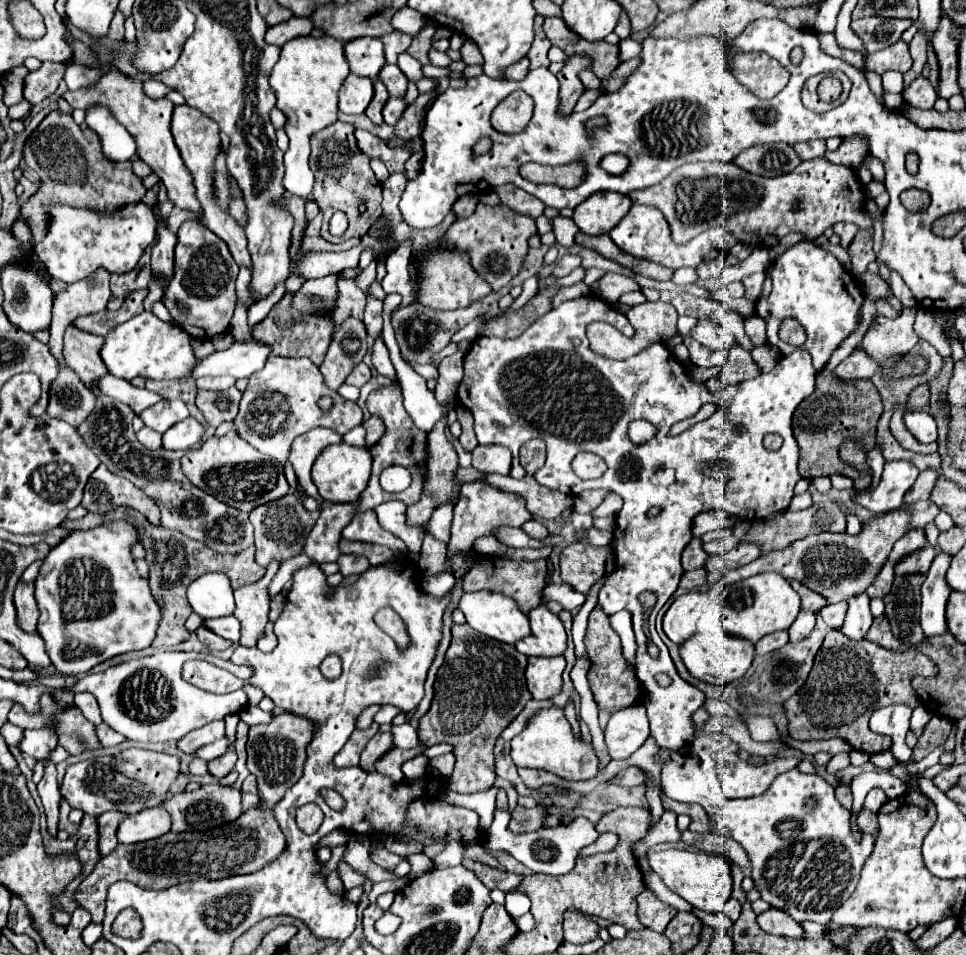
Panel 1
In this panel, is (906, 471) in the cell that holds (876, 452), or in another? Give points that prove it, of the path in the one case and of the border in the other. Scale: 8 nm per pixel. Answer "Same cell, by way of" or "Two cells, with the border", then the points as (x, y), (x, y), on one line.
Two cells, with the border (866, 489), (866, 491), (872, 492), (877, 487), (883, 475), (886, 461)

